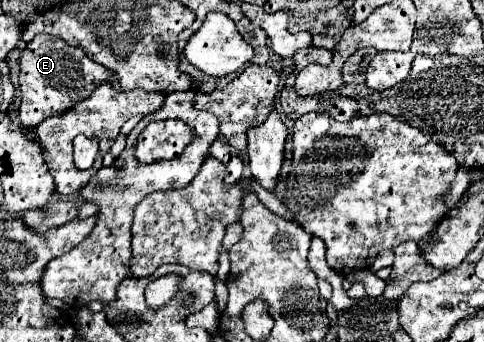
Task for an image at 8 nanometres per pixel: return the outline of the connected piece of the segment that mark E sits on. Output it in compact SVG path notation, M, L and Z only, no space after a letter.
M44 33L36 35L36 39L28 43L28 47L20 57L20 89L22 89L20 121L22 125L26 129L32 129L38 123L42 123L46 117L70 111L76 103L88 99L88 95L92 95L92 91L104 81L112 83L116 91L122 91L116 79L116 73L94 63L82 49L68 45L60 37L52 37Z

